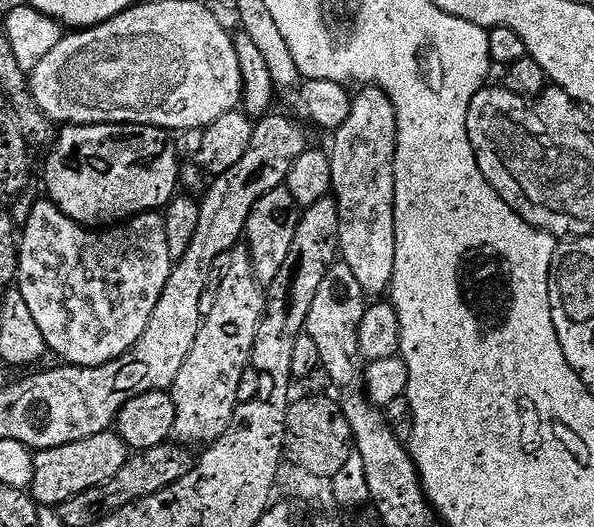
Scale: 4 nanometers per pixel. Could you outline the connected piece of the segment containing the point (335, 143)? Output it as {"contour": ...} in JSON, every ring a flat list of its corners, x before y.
{"contour":[[366,84,350,100,348,120,333,131,328,145,332,168,332,197,338,202,341,261,352,268,363,294,382,296,389,291,396,260,394,157,398,147,398,121,392,100,379,86]]}

